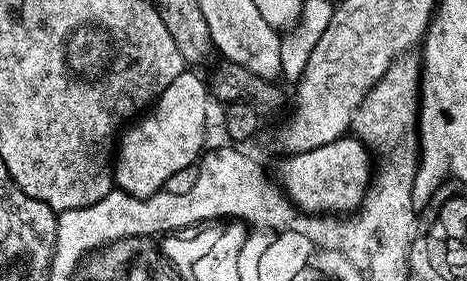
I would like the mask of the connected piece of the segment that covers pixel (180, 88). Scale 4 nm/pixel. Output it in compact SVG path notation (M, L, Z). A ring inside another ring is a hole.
M183 72L176 76L153 103L152 109L143 113L125 131L126 135L121 135L112 166L112 182L117 189L133 197L150 197L165 187L168 176L176 176L176 172L199 161L204 150L202 141L206 138L208 95L205 81L194 74L197 73Z

